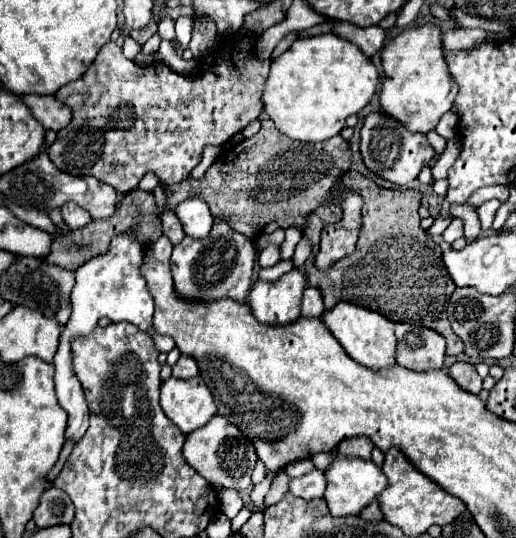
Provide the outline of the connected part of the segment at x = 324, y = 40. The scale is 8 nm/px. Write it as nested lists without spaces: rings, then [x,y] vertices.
[[[315,35],[315,37],[303,37],[297,39],[283,55],[279,55],[271,63],[271,73],[263,89],[263,109],[273,119],[275,127],[285,133],[291,139],[297,141],[325,141],[329,137],[335,137],[343,125],[345,119],[353,113],[359,113],[375,93],[379,83],[379,73],[369,57],[363,55],[357,45],[351,41],[345,41],[337,35]]]

